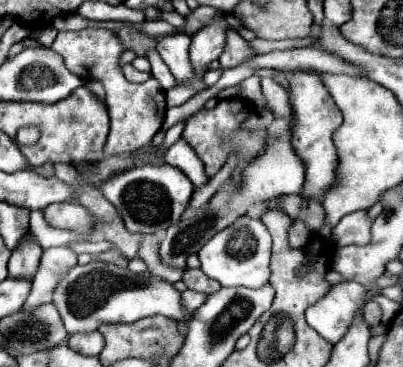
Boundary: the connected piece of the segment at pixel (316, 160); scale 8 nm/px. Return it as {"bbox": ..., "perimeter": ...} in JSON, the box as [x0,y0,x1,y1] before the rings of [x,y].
{"bbox":[284,72,342,200],"perimeter":[[[284,72],[284,76],[290,80],[290,102],[294,110],[294,150],[296,154],[304,160],[306,164],[306,184],[304,184],[304,194],[306,198],[320,200],[326,190],[334,184],[336,180],[336,164],[338,164],[338,154],[336,146],[332,142],[332,132],[340,126],[342,114],[338,112],[332,96],[324,88],[322,80],[312,74],[312,72]]]}

